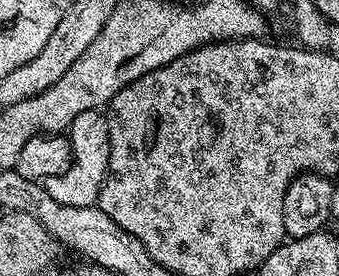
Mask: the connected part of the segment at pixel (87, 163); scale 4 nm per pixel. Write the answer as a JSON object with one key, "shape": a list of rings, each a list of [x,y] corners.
{"shape":[[[98,109],[77,115],[67,130],[73,162],[62,176],[49,176],[44,187],[63,206],[91,206],[100,200],[102,183],[110,161],[110,129],[108,116]]]}

